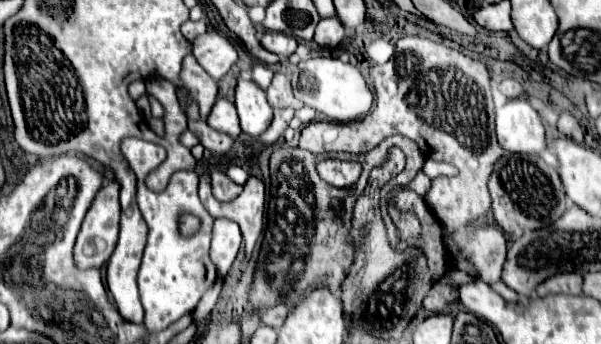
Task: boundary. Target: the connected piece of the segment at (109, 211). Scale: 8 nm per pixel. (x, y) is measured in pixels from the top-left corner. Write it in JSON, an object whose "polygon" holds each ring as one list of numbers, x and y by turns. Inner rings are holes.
{"polygon":[[112,181,102,187,102,191,96,195,90,211,84,217,82,229,78,233,76,245,74,245,74,263,82,269,100,269,112,255,116,241,118,241,118,221,120,221,120,201,118,201,118,183]]}

